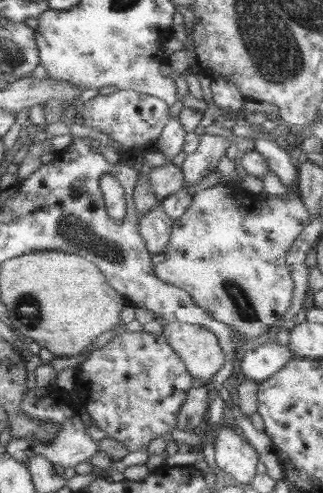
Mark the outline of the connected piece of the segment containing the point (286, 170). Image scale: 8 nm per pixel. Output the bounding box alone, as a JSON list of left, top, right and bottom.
[255,138,300,186]

